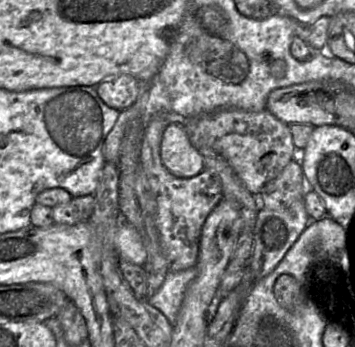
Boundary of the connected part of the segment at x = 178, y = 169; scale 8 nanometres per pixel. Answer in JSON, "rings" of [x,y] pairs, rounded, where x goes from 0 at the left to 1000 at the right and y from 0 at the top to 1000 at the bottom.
{"rings":[[[487,349],[468,366],[451,444],[459,476],[499,510],[544,510],[577,487],[569,444],[535,409],[518,363],[504,349]]]}

